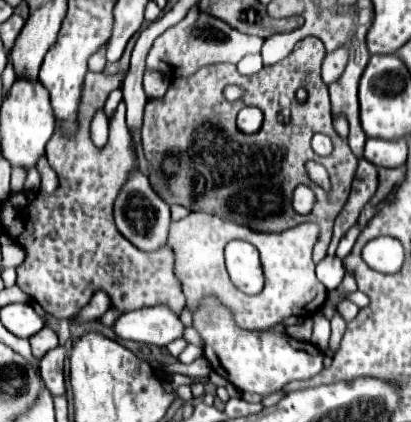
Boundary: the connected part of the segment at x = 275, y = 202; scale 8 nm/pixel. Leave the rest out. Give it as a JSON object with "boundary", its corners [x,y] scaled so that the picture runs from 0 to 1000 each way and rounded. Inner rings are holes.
{"boundary":[[[742,88],[732,92],[718,116],[693,135],[684,149],[640,159],[635,173],[596,182],[577,173],[572,154],[538,149],[538,154],[509,154],[479,168],[479,178],[465,178],[460,187],[421,187],[411,201],[411,216],[392,235],[363,235],[353,249],[348,273],[348,353],[353,372],[363,382],[363,429],[377,457],[411,481],[411,486],[445,486],[465,500],[504,500],[518,509],[533,509],[543,519],[572,524],[582,533],[601,533],[620,547],[664,552],[664,547],[693,547],[703,538],[732,533],[732,528],[771,528],[781,557],[762,590],[762,618],[776,623],[800,585],[805,557],[810,557],[810,524],[830,505],[830,491],[839,486],[839,472],[849,472],[849,443],[859,429],[859,415],[869,405],[864,367],[854,363],[844,329],[830,325],[810,296],[805,296],[805,244],[800,244],[800,216],[796,201],[781,187],[781,145],[791,135],[791,111],[771,88]],[[552,201],[582,201],[601,220],[572,239],[557,244],[543,230],[543,211]],[[737,206],[747,216],[742,239],[723,239],[718,216]],[[601,249],[620,249],[640,263],[645,287],[640,301],[620,320],[586,315],[572,301],[577,263],[586,263]],[[766,315],[791,315],[810,334],[810,363],[796,372],[776,372],[757,353],[757,325]],[[747,382],[781,386],[805,424],[805,457],[796,462],[766,429],[757,429],[747,410]],[[727,434],[757,438],[771,467],[776,514],[737,514],[727,509],[713,486],[713,453]]]}

